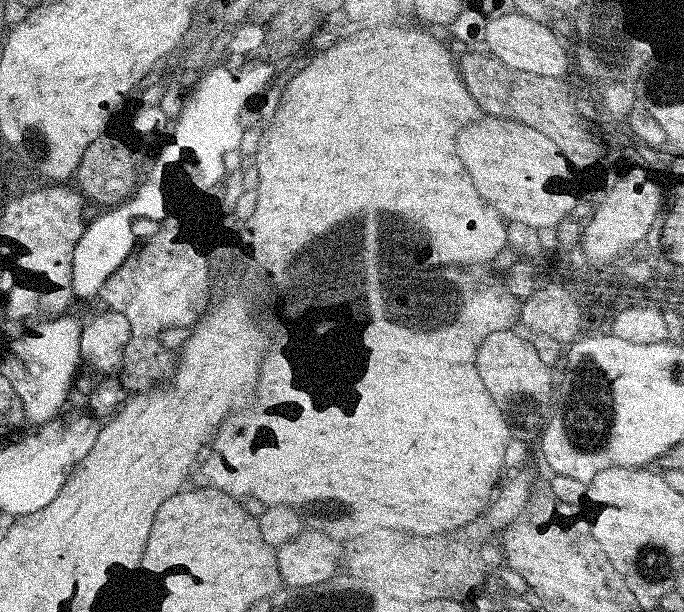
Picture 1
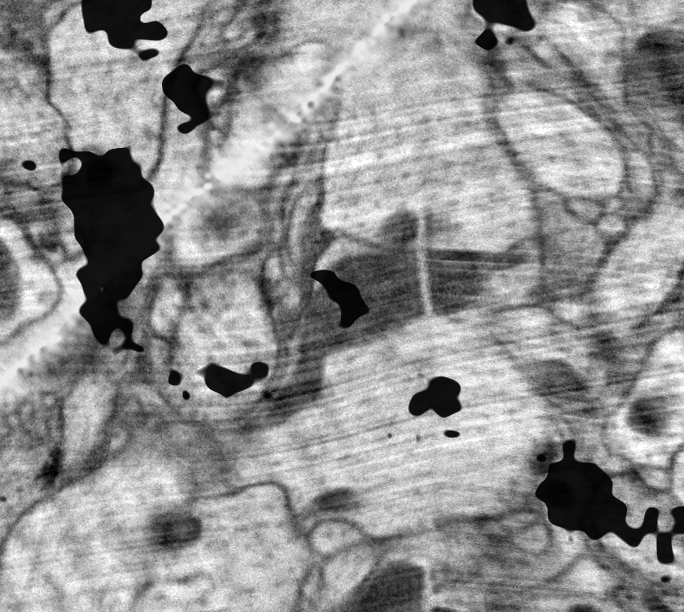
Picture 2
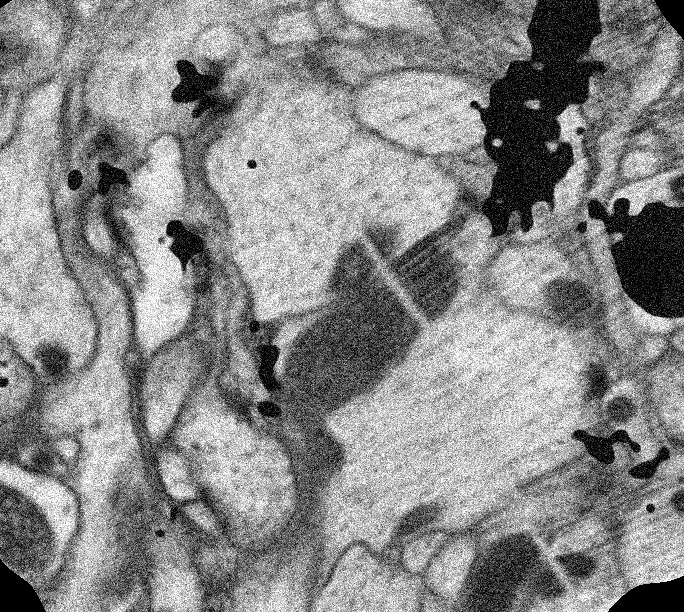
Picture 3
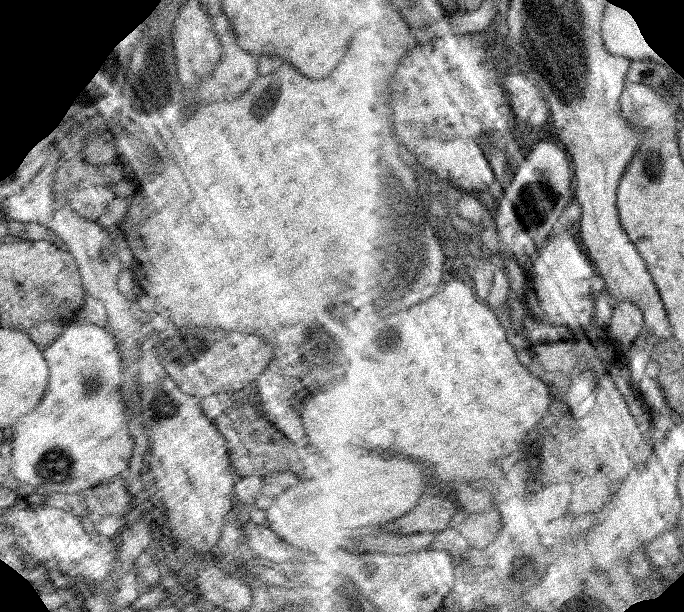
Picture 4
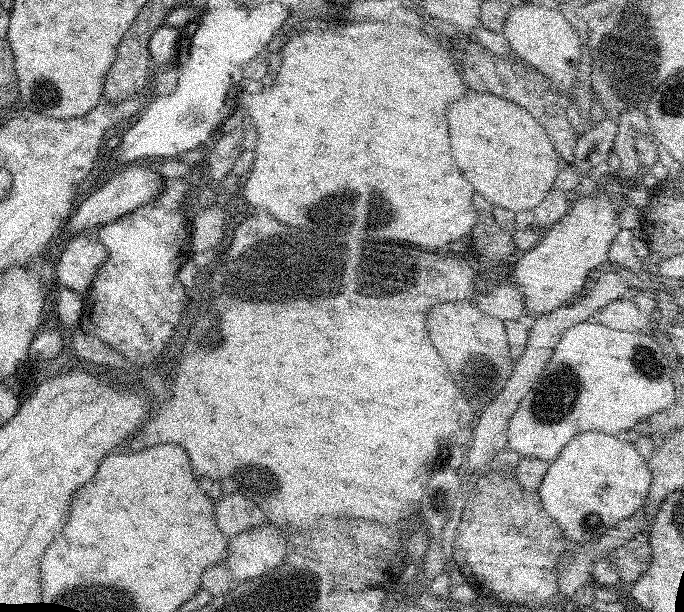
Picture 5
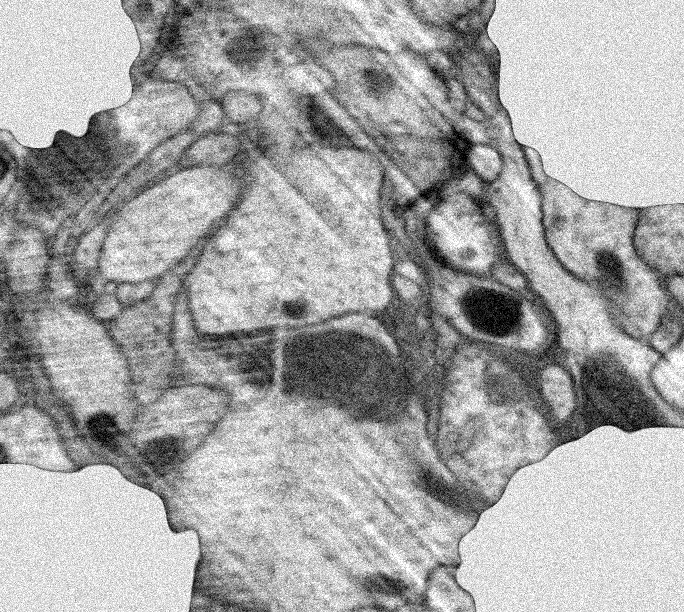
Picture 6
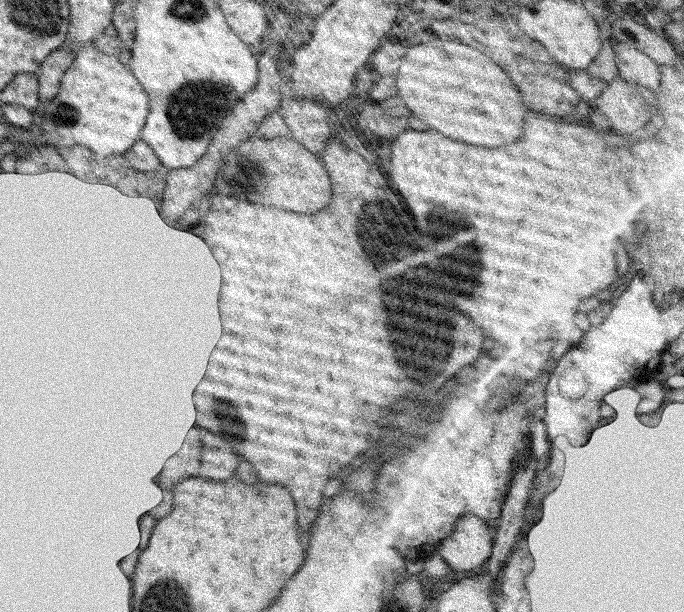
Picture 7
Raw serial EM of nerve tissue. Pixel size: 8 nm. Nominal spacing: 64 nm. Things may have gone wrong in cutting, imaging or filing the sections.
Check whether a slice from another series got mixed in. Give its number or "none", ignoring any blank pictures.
none

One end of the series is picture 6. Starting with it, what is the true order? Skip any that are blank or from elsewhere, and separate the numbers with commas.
6, 4, 2, 3, 5, 7, 1

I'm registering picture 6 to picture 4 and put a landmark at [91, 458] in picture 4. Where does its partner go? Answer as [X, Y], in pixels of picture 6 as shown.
[12, 436]

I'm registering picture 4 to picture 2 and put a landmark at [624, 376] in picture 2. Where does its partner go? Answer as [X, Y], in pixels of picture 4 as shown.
[131, 400]

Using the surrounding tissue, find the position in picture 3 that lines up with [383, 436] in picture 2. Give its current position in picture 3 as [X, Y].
[428, 454]

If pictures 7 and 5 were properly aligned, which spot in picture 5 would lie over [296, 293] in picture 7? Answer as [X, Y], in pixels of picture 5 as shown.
[359, 371]

